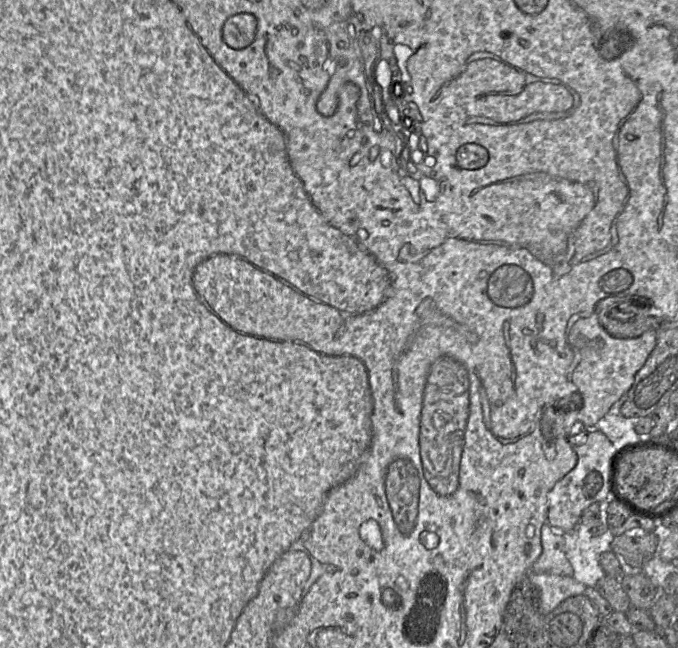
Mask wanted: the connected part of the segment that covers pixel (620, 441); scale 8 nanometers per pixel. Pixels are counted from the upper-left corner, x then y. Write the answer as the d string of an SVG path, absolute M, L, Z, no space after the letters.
M627 393L623 394L609 409L609 411L596 423L594 429L597 429L603 432L609 440L612 442L614 447L622 448L629 446L634 443L646 441L652 437L650 437L650 433L648 434L638 434L635 431L635 426L639 422L641 417L624 417L621 414L620 408L622 404L627 399Z

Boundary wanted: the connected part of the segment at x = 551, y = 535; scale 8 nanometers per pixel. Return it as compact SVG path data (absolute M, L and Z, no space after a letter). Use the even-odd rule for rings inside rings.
M546 522L541 529L542 553L533 564L530 573L551 573L573 576L573 568L565 554L565 540L554 533Z

